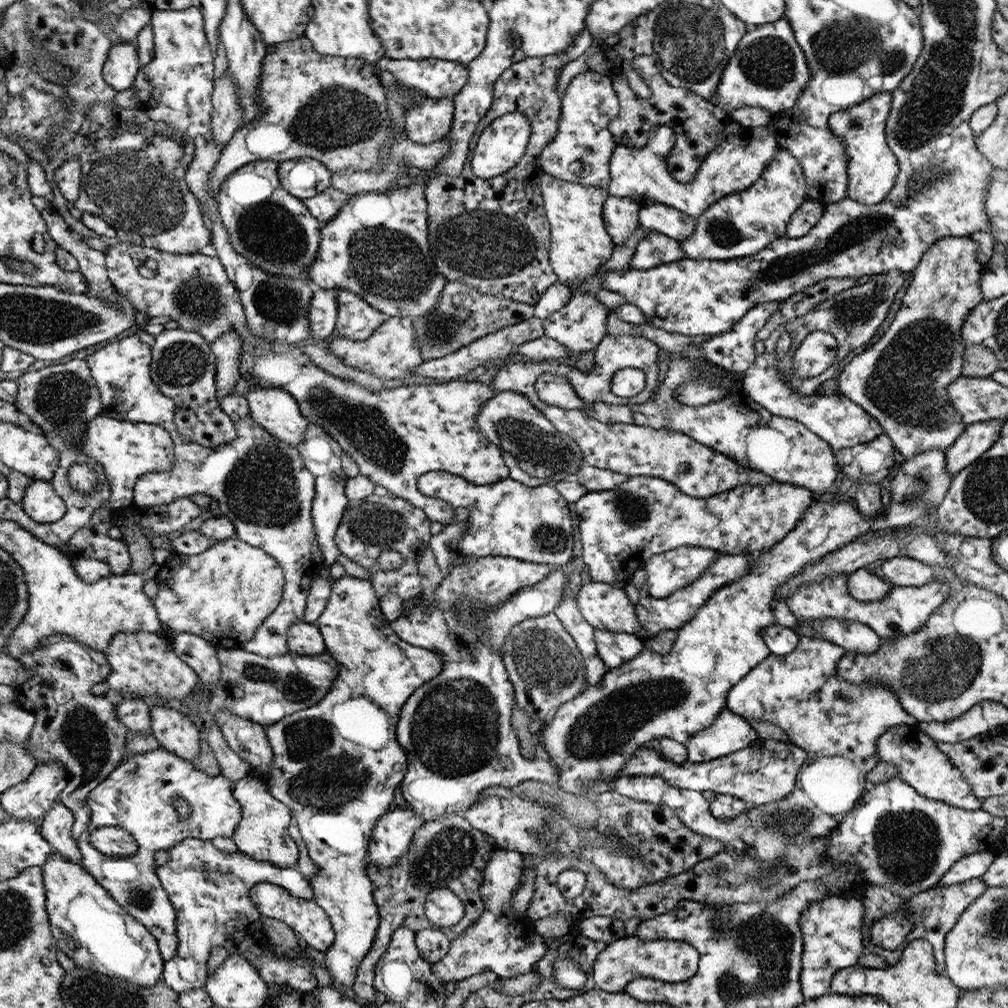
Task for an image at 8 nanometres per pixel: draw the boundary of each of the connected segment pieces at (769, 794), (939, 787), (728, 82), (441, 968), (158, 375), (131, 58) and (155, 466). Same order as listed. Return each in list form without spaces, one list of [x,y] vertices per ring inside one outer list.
[[[774,739],[756,740],[752,746],[708,762],[674,763],[662,758],[654,750],[642,748],[636,751],[624,769],[617,774],[625,776],[658,776],[686,790],[713,790],[717,794],[730,794],[742,799],[747,805],[770,804],[789,796],[796,788],[796,778],[801,766],[809,760],[804,748],[795,743]]]
[[[918,724],[889,728],[889,732],[884,733],[877,741],[877,750],[882,761],[895,764],[899,770],[899,777],[905,779],[926,798],[938,799],[940,802],[964,807],[966,810],[984,808],[984,800],[973,793],[962,771],[953,765],[952,759],[937,747],[936,741]]]
[[[781,19],[750,27],[737,53],[726,66],[712,102],[728,114],[740,107],[763,108],[771,114],[789,112],[796,108],[802,89],[809,80],[810,69],[804,50],[796,43],[789,20]]]
[[[498,849],[489,860],[481,884],[481,898],[485,912],[464,932],[449,944],[444,958],[434,964],[442,983],[462,981],[489,969],[498,974],[500,980],[514,979],[520,974],[530,973],[533,966],[547,953],[546,939],[534,931],[534,920],[524,913],[515,918],[510,901],[512,894],[520,888],[521,874],[524,873],[524,855],[520,851]]]
[[[179,327],[164,329],[155,337],[152,353],[152,379],[166,395],[174,399],[178,432],[187,441],[206,448],[232,442],[237,437],[237,429],[218,401],[217,357],[204,335]]]
[[[126,41],[114,43],[104,70],[106,80],[114,90],[118,92],[130,88],[140,72],[137,47]]]
[[[105,414],[100,415],[90,423],[87,438],[83,445],[83,451],[91,457],[96,457],[105,467],[112,484],[112,508],[130,508],[134,503],[133,496],[137,487],[137,482],[144,474],[160,473],[172,470],[176,464],[176,452],[174,446],[174,436],[165,427],[161,427],[144,421],[123,421]]]

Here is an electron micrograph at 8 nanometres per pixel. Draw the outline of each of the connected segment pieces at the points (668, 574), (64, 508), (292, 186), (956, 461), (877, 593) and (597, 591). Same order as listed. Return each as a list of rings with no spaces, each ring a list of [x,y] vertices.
[[[682,547],[670,550],[669,552],[655,555],[647,560],[644,566],[646,570],[646,580],[648,580],[649,597],[654,599],[664,599],[672,593],[676,593],[691,582],[696,581],[706,569],[717,560],[718,552],[708,550],[708,548]]]
[[[36,478],[34,484],[28,488],[23,502],[26,513],[44,524],[62,520],[69,510],[66,500],[54,492],[51,480]]]
[[[304,157],[284,161],[280,175],[285,189],[304,200],[332,186],[332,171],[318,159]]]
[[[993,418],[968,424],[965,432],[946,449],[946,469],[956,475],[978,460],[998,440],[1005,422],[1006,418]]]
[[[867,567],[855,570],[849,576],[849,593],[862,602],[882,601],[889,596],[894,584],[880,578],[879,572],[870,572]]]
[[[590,581],[582,585],[578,591],[577,606],[581,610],[581,614],[596,630],[605,628],[610,632],[627,632],[638,636],[644,644],[648,639],[654,637],[645,634],[641,628],[641,622],[637,618],[636,606],[633,605],[623,588],[618,588],[611,583]]]

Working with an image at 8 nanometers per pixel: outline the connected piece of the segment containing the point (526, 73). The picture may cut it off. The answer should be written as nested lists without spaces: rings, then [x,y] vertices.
[[[585,32],[581,38],[578,38],[577,42],[574,42],[573,46],[564,50],[562,54],[524,58],[524,60],[513,65],[509,70],[506,70],[498,78],[493,90],[495,95],[493,108],[489,110],[488,114],[485,114],[480,125],[476,126],[476,131],[470,140],[470,150],[476,148],[484,128],[487,128],[495,118],[510,112],[521,112],[522,114],[530,114],[530,120],[536,122],[536,154],[540,156],[546,145],[556,137],[556,132],[558,131],[561,98],[564,92],[557,92],[557,84],[560,76],[562,76],[562,70],[566,68],[566,64],[570,64],[572,60],[582,56],[591,45],[592,40],[592,35],[589,32]]]

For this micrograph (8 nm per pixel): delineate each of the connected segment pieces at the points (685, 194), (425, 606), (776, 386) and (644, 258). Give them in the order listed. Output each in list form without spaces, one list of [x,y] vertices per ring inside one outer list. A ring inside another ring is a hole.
[[[659,125],[652,131],[644,148],[617,146],[609,161],[609,196],[633,198],[640,207],[662,203],[697,218],[723,196],[746,190],[760,180],[765,168],[775,159],[779,147],[776,136],[768,127],[743,127],[740,133],[727,136],[718,148],[708,154],[696,180],[682,183],[672,177],[665,161],[674,142],[676,133],[668,126]]]
[[[468,556],[468,564],[448,570],[447,576],[434,591],[431,602],[423,599],[421,608],[412,610],[410,614],[404,612],[397,621],[392,622],[393,629],[406,642],[435,651],[445,661],[442,672],[434,680],[422,685],[402,705],[395,730],[398,744],[406,746],[408,757],[408,768],[400,790],[404,800],[425,818],[425,822],[437,821],[469,809],[484,789],[496,785],[516,789],[522,781],[559,780],[559,770],[554,763],[539,759],[528,760],[520,756],[518,738],[510,724],[514,692],[502,654],[481,641],[481,632],[476,627],[458,622],[457,614],[454,614],[456,605],[463,598],[477,598],[484,609],[500,607],[511,594],[541,581],[552,569],[555,569],[555,565],[524,562],[512,557]]]
[[[785,332],[775,344],[775,349],[770,353],[763,353],[757,356],[756,360],[748,369],[743,371],[743,386],[746,394],[754,399],[760,406],[763,406],[770,414],[797,420],[806,425],[816,436],[830,443],[835,449],[850,448],[873,441],[884,433],[884,428],[863,407],[858,406],[853,400],[836,392],[832,395],[824,395],[815,392],[814,395],[803,395],[798,389],[794,389],[789,382],[781,376],[777,364],[785,355],[792,344],[792,337]]]
[[[648,230],[636,245],[629,266],[634,270],[650,270],[685,257],[684,248],[677,239]]]

